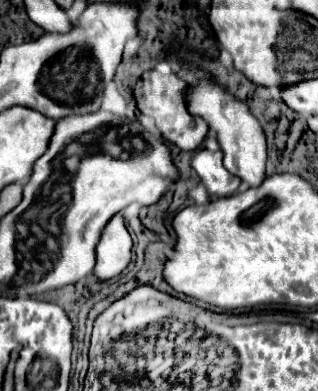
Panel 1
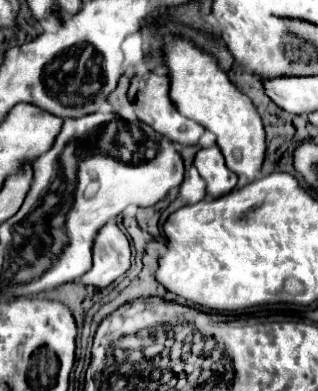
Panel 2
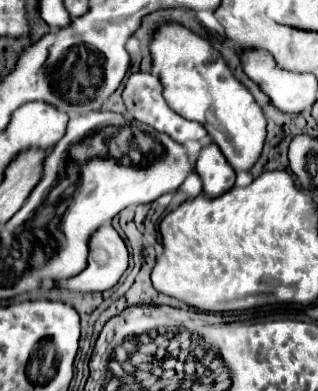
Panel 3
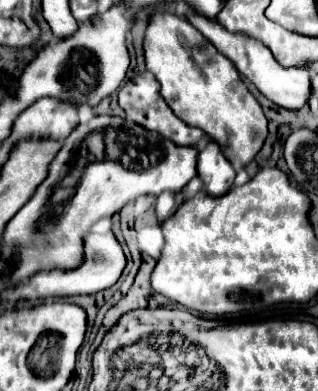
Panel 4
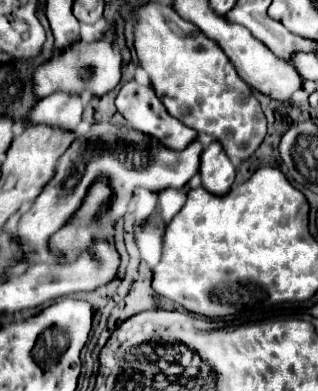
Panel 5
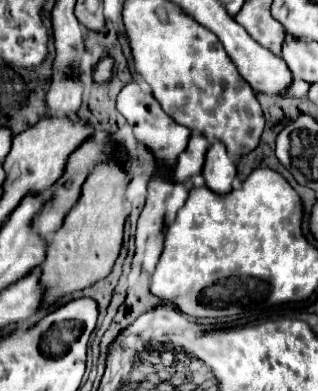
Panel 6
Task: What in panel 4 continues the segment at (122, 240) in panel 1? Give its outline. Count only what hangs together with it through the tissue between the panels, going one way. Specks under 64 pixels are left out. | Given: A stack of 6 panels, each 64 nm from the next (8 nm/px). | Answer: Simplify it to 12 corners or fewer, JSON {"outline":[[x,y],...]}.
{"outline":[[114,232],[84,238],[84,262],[38,272],[16,298],[96,294],[114,286],[126,256]]}

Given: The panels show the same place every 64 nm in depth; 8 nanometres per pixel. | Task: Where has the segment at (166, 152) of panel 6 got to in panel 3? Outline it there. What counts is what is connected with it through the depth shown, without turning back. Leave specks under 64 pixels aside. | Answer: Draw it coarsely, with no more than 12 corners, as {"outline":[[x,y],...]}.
{"outline":[[132,74],[122,92],[136,120],[178,144],[206,136],[168,108],[156,74]]}

